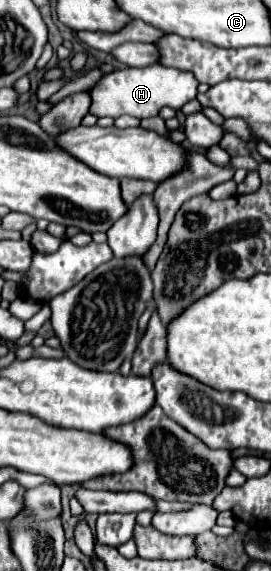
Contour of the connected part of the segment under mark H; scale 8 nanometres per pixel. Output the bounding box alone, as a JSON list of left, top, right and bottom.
[88,64,199,118]

